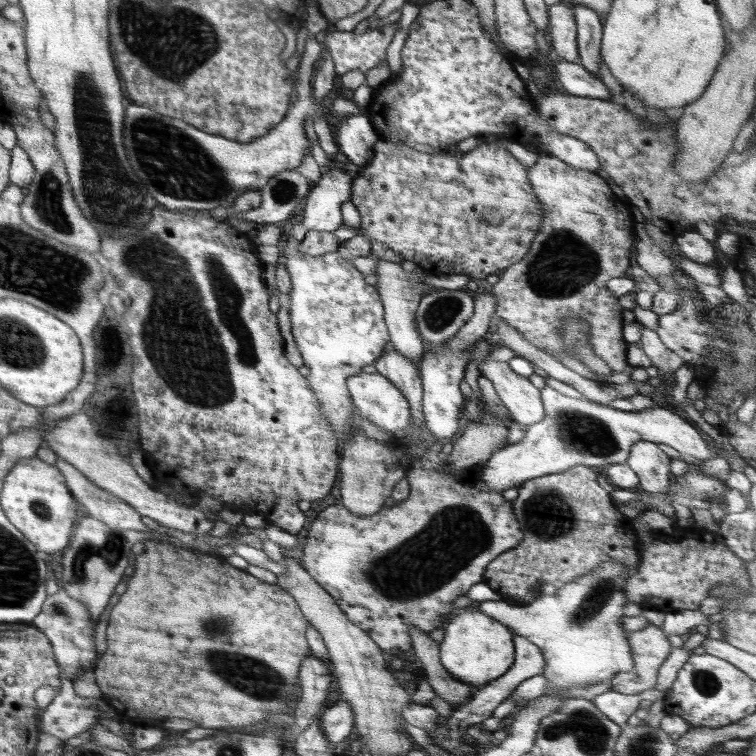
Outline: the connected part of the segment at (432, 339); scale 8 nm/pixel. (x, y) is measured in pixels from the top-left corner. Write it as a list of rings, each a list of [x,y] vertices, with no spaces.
[[[432,289],[421,298],[415,317],[416,327],[427,346],[439,344],[448,337],[455,336],[456,332],[473,316],[474,310],[475,300],[466,293],[466,289]]]

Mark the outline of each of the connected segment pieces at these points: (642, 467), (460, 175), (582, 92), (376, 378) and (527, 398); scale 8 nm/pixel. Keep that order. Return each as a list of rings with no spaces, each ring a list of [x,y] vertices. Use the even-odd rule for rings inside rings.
[[[635,442],[627,463],[639,478],[639,490],[646,490],[652,495],[666,493],[670,485],[670,458],[657,443]]]
[[[503,136],[484,137],[472,151],[463,154],[458,153],[456,156],[460,156],[460,158],[448,158],[445,152],[430,154],[408,148],[406,145],[404,145],[404,150],[402,150],[402,144],[392,143],[392,141],[379,140],[376,142],[375,149],[372,150],[372,160],[368,165],[364,165],[359,170],[356,178],[353,178],[349,199],[360,213],[360,226],[363,236],[368,239],[372,238],[377,242],[382,242],[385,246],[388,246],[391,250],[398,253],[403,259],[418,264],[423,272],[430,274],[430,276],[467,274],[470,280],[478,282],[490,274],[501,274],[506,267],[516,264],[524,256],[527,256],[532,240],[539,233],[541,211],[539,210],[536,196],[532,193],[532,188],[528,183],[527,168],[522,166],[520,161],[498,143],[498,139],[500,138],[502,139]]]
[[[555,58],[554,71],[569,94],[607,101],[612,96],[610,89],[582,65]]]
[[[360,373],[351,376],[346,380],[346,386],[350,391],[353,403],[356,406],[357,415],[368,418],[374,426],[380,426],[386,432],[394,433],[406,429],[411,420],[410,404],[404,398],[404,394],[380,373]]]
[[[490,355],[478,364],[478,370],[480,375],[484,375],[484,377],[493,382],[493,387],[497,391],[502,404],[504,404],[508,412],[511,413],[511,420],[525,425],[542,420],[546,412],[541,399],[541,391],[532,384],[528,377],[516,374],[516,372],[510,368],[508,362],[496,361],[490,358]]]

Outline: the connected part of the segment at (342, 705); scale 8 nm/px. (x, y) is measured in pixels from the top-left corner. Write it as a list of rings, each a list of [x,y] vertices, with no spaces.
[[[341,700],[324,711],[321,726],[332,747],[338,742],[354,737],[355,717],[348,702]]]

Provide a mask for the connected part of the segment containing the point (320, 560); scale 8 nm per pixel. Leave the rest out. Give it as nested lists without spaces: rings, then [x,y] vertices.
[[[412,461],[405,476],[410,492],[402,502],[382,508],[372,516],[356,516],[334,501],[320,511],[304,531],[303,567],[332,596],[340,610],[346,613],[346,618],[364,630],[382,651],[394,655],[410,650],[412,636],[408,628],[412,626],[430,633],[446,623],[454,600],[466,596],[473,584],[481,582],[485,569],[496,557],[524,540],[512,501],[504,499],[502,491],[484,485],[482,468],[483,464],[478,463],[452,472],[444,471],[440,463]]]

